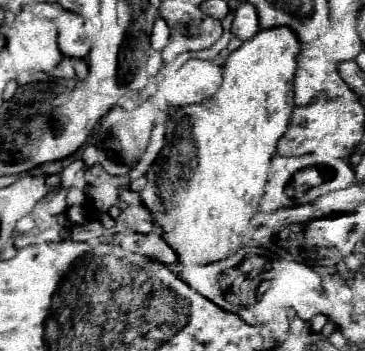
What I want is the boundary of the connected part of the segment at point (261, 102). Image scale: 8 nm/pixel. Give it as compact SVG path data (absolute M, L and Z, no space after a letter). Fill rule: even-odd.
M272 27L258 31L232 51L224 65L224 83L216 95L196 105L176 109L166 121L166 145L160 151L146 177L156 183L160 207L148 207L154 223L162 229L162 237L172 245L184 265L206 265L232 255L244 245L242 237L250 227L250 219L258 213L264 195L270 161L276 155L276 143L288 129L288 119L296 107L292 77L296 71L296 55L300 39L288 27Z

